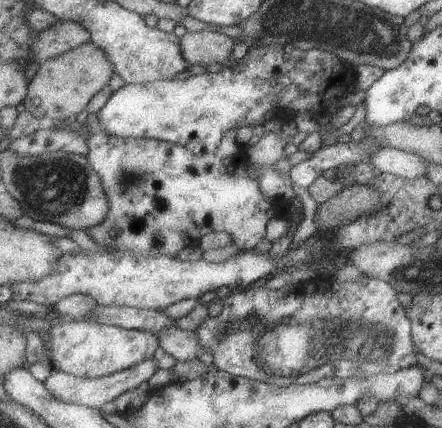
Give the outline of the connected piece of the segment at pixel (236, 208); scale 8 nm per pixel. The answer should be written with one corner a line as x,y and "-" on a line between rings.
87,114
84,124
87,126
89,134
86,136
86,148
87,152
85,157
89,162
91,169
95,170
95,173
99,174
99,181
102,181
103,191
105,191
105,197
107,197
107,216
103,217
103,221
99,221
97,225
87,229
85,232
87,236
94,241
97,245
103,247
109,247
109,249
118,249
119,251
133,251
139,253
139,255
145,255
145,257
155,257
155,255
176,255
179,253
181,247
197,246
200,237
211,232
223,232
227,233
238,249
251,250
256,247
256,243
259,240
264,239
265,232
268,228
268,222
273,217
271,209
271,201
259,191
257,187
257,181
249,179
247,176
247,154
241,149
241,145
235,141
235,130
230,129
223,133
219,143
217,143
217,149
215,153
195,153
187,151
184,147
177,144
172,144
166,141
151,138
135,138
135,139
121,139
121,137
113,137
113,135
107,135
101,125
99,125
99,119
96,114

